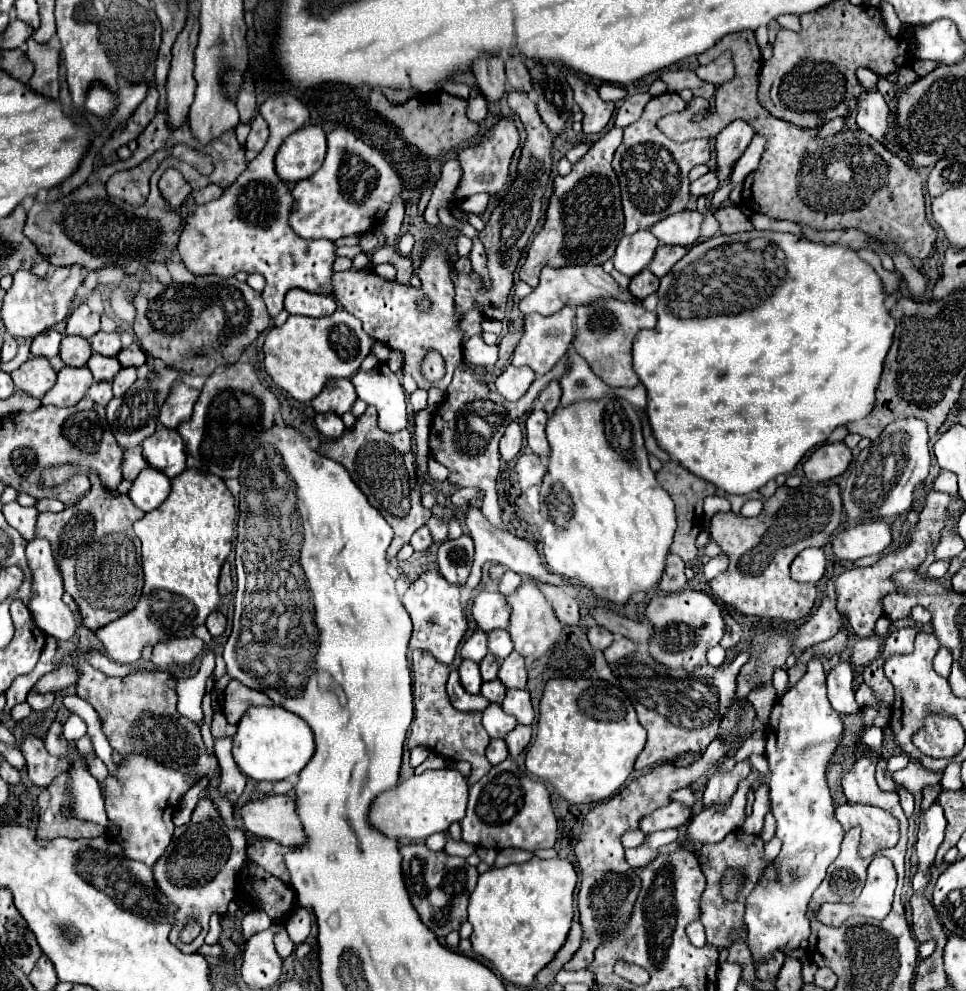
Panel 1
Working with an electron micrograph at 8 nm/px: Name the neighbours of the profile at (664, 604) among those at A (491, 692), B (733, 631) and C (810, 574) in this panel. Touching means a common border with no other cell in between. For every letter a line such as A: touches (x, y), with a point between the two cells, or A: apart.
A: apart
B: touches (724, 629)
C: apart

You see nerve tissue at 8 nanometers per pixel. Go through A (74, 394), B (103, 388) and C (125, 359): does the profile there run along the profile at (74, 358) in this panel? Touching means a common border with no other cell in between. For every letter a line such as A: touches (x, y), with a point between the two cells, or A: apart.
A: touches (75, 366)
B: apart
C: apart

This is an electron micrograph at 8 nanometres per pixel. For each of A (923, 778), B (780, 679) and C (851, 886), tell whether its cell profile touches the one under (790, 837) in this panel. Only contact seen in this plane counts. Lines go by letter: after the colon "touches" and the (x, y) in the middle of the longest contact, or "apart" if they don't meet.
A: apart
B: touches (784, 692)
C: touches (828, 865)

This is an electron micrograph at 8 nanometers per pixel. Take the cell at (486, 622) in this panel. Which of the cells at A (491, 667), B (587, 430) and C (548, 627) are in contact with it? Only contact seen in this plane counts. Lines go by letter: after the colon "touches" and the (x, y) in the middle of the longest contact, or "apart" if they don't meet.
A: apart
B: apart
C: touches (510, 611)

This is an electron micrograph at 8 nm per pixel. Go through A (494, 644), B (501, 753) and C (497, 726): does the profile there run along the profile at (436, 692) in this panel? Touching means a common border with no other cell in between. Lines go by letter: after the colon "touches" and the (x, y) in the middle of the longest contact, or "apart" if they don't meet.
A: apart
B: touches (485, 754)
C: touches (484, 727)

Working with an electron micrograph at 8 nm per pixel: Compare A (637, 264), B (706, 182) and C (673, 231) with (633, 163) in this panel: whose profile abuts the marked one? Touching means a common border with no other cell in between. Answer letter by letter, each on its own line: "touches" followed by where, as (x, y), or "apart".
A: touches (635, 232)
B: touches (688, 189)
C: touches (667, 217)

